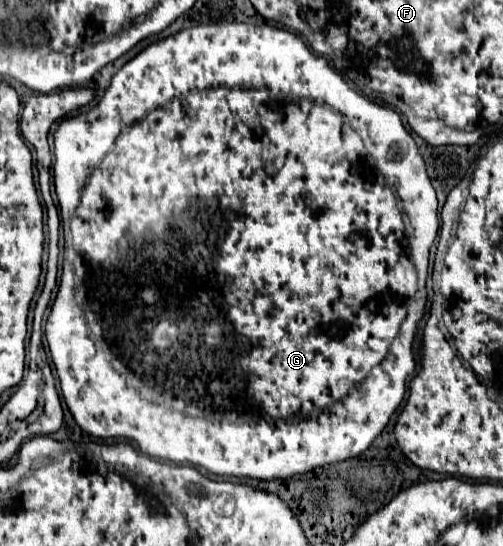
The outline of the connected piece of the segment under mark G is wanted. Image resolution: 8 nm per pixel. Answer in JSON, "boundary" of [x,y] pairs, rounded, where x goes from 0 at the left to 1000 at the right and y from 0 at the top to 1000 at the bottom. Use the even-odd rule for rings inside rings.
{"boundary":[[[473,40],[390,46],[342,68],[330,68],[314,79],[302,79],[223,141],[211,174],[191,196],[119,225],[119,233],[107,244],[107,342],[119,368],[123,401],[135,405],[147,394],[147,401],[139,405],[143,452],[147,463],[163,474],[167,500],[163,500],[163,518],[151,518],[155,526],[155,555],[151,555],[147,489],[143,482],[127,482],[119,529],[111,537],[91,592],[91,621],[107,672],[115,679],[127,734],[163,789],[199,804],[247,800],[254,808],[266,808],[278,819],[278,826],[298,837],[330,841],[342,848],[378,848],[425,870],[501,874],[525,881],[569,877],[577,870],[608,866],[624,855],[708,837],[720,826],[728,826],[740,815],[740,808],[759,793],[779,756],[799,738],[807,720],[807,694],[823,683],[827,672],[821,647],[827,621],[823,617],[831,612],[831,588],[845,575],[841,568],[849,559],[845,529],[855,454],[871,425],[867,350],[847,321],[843,291],[835,288],[819,247],[803,236],[795,211],[783,200],[744,189],[728,176],[700,167],[688,156],[688,148],[656,123],[648,104],[620,97],[584,60],[545,53],[533,46],[493,49]],[[791,386],[803,386],[811,412],[799,408],[799,394],[791,394]],[[250,544],[258,548],[258,584],[266,595],[254,592]],[[258,599],[282,599],[286,614],[294,614],[294,628],[278,632],[282,603],[258,606]],[[501,625],[521,636],[517,654],[501,650],[505,636],[493,636],[501,632]],[[477,632],[485,647],[473,650]],[[286,636],[294,643],[298,639],[310,639],[310,647],[318,643],[318,661],[314,650],[290,647],[294,654],[290,690],[286,690]],[[473,654],[477,654],[477,676],[489,690],[473,690]],[[215,665],[235,683],[223,679]],[[274,712],[290,731],[306,738],[274,723]]]}

